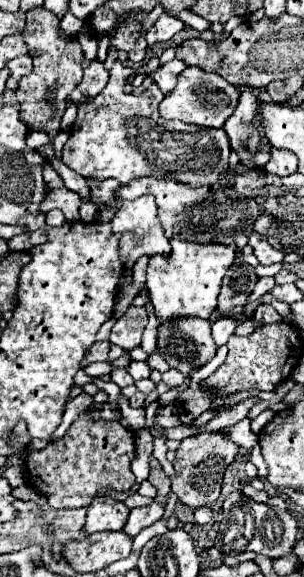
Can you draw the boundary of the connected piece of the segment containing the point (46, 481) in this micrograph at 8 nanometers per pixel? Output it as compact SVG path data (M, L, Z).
M83 412L63 438L27 456L27 480L37 492L47 496L51 508L87 508L101 488L111 488L115 492L131 490L135 484L131 472L133 456L135 434L131 430L119 422L93 420Z

